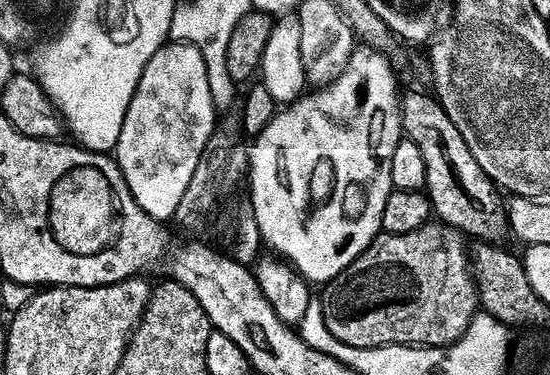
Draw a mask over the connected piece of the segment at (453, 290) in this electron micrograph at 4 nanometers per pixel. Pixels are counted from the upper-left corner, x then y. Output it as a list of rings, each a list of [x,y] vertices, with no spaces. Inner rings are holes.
[[[430,221],[423,224],[419,229],[411,233],[391,233],[390,235],[378,233],[371,241],[371,245],[346,271],[329,280],[320,288],[321,312],[323,321],[329,332],[340,341],[352,347],[382,347],[383,345],[395,345],[396,343],[408,343],[411,347],[447,347],[450,343],[459,341],[465,335],[465,330],[471,325],[474,315],[479,311],[479,300],[477,298],[477,283],[473,279],[473,268],[471,266],[471,255],[465,252],[466,236],[458,231],[456,227],[450,227],[448,223]]]

